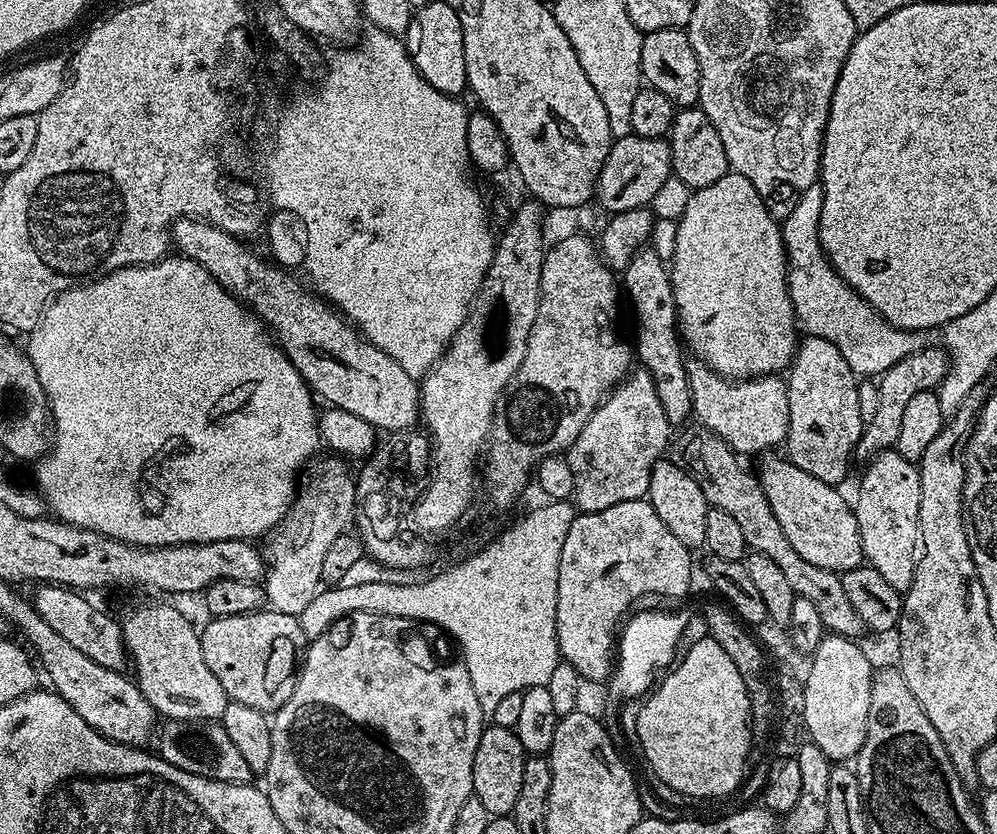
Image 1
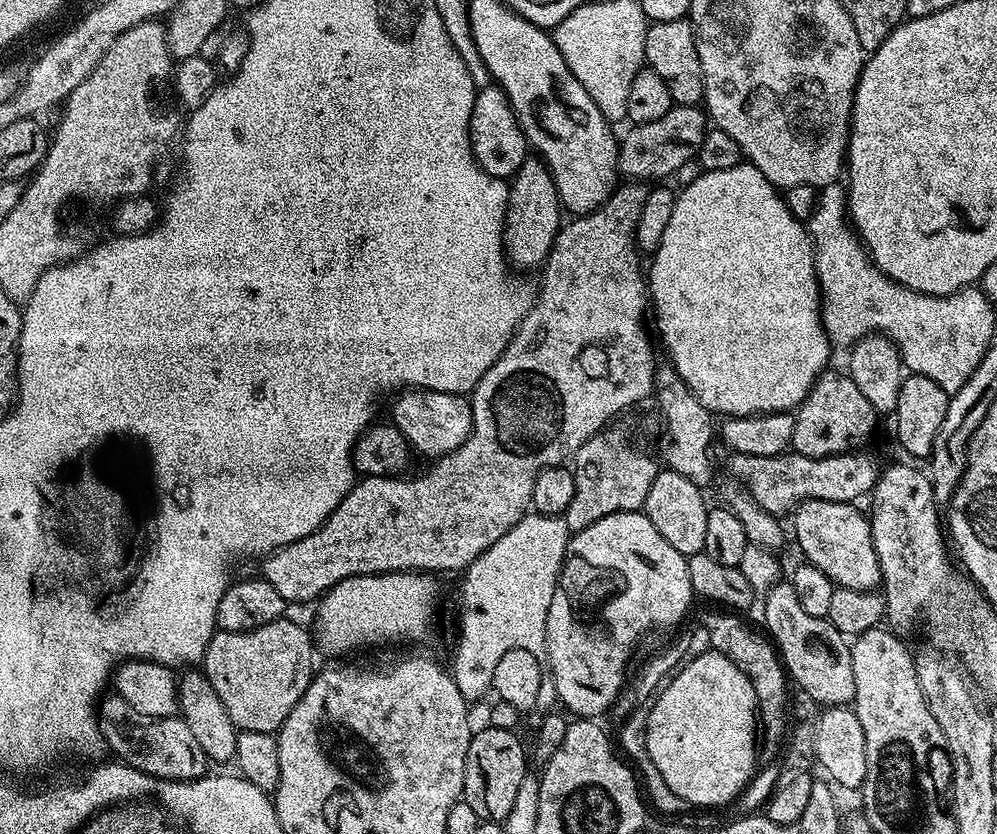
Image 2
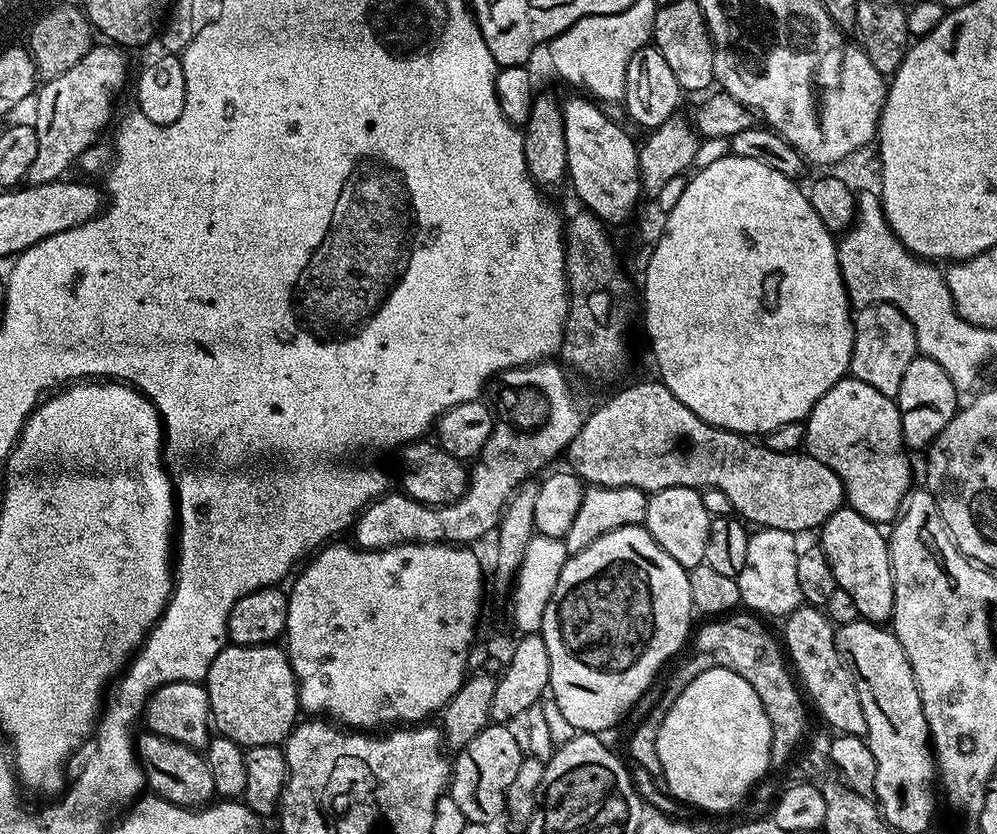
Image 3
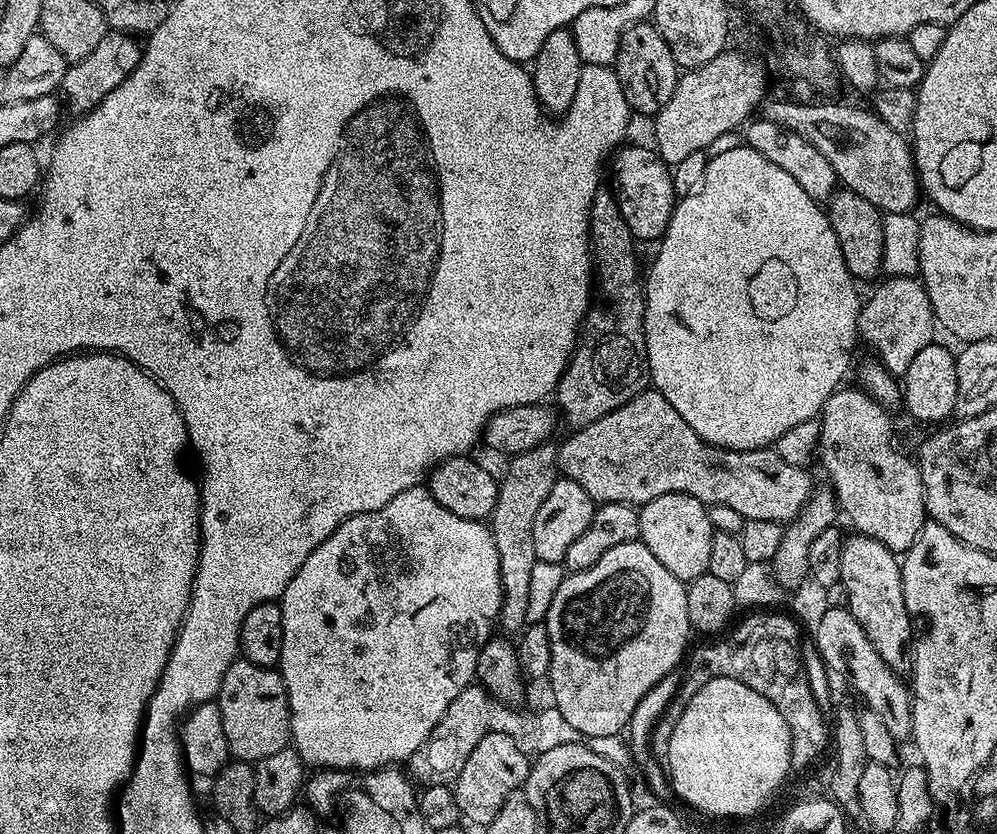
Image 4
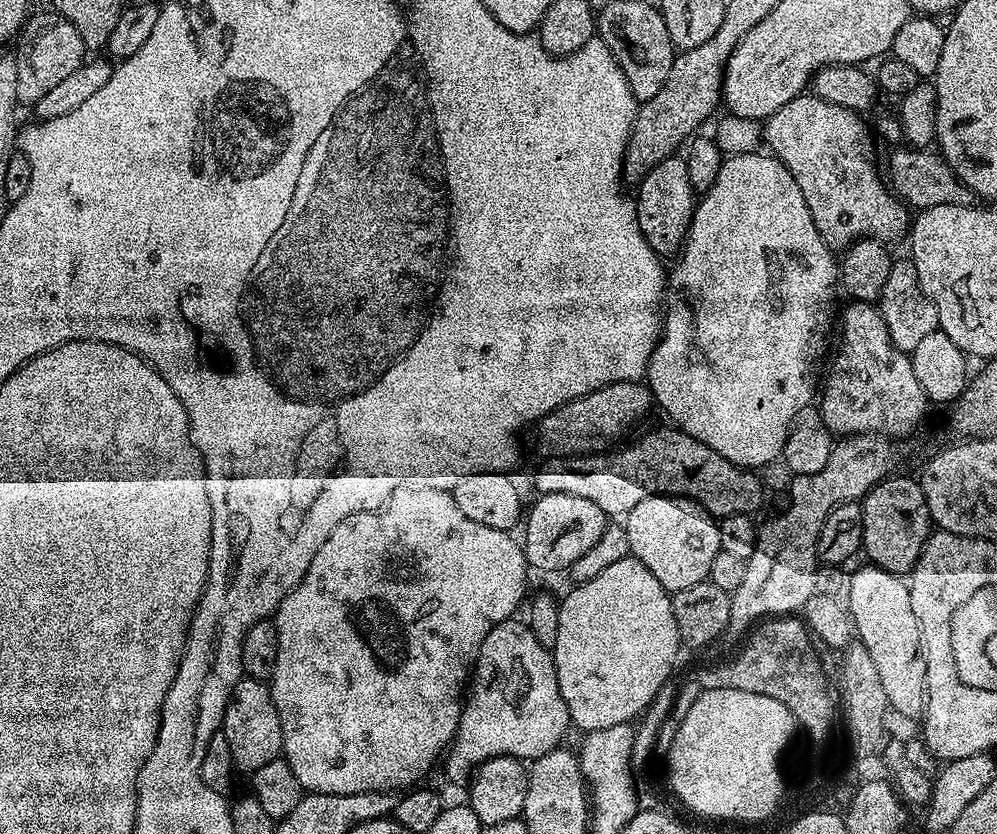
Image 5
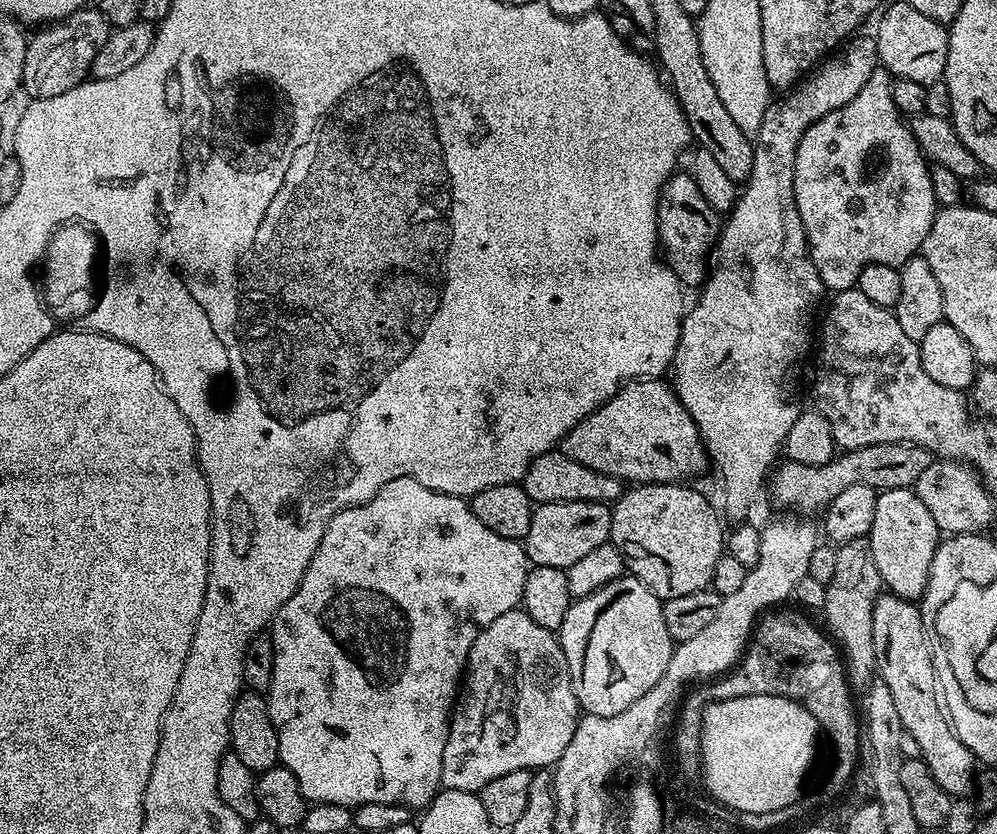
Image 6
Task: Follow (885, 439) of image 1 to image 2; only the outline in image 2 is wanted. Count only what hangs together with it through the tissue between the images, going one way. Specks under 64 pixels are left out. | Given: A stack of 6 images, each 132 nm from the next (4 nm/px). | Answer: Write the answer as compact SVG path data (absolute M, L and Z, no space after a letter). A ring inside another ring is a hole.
M864 450L839 452L837 456L804 456L800 452L787 451L777 456L755 456L735 453L728 468L737 484L742 485L752 495L754 502L762 506L771 516L783 517L783 512L791 513L805 500L829 500L850 504L859 501L859 496L867 497L880 479L882 464Z

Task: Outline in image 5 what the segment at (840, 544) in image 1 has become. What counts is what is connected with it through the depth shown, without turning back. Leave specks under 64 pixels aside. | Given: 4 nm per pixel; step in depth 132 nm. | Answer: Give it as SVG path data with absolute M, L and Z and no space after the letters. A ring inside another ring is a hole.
M875 566L860 568L850 575L850 590L848 591L848 613L852 615L852 627L855 639L862 646L866 646L874 667L878 669L878 679L882 681L882 690L886 690L889 709L893 713L901 712L910 719L919 721L924 714L924 707L928 701L926 690L926 662L920 647L920 631L918 618L914 618L914 606L910 606L909 581L903 576L895 576Z

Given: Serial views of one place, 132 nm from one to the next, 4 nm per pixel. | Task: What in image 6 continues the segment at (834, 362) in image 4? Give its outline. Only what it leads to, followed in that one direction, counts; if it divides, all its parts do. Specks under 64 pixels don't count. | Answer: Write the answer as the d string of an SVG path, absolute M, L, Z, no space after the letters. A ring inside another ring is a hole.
M872 34L860 35L853 35L815 71L805 75L785 95L789 95L785 100L767 105L758 143L755 145L756 157L752 173L737 195L732 211L727 213L714 249L715 259L717 256L720 261L717 262L716 269L714 264L707 273L699 289L700 297L697 298L696 305L687 309L680 326L680 341L670 369L670 384L686 414L690 414L690 418L696 423L696 430L704 443L709 461L714 468L716 464L720 471L720 480L724 483L723 515L728 515L732 522L749 519L748 511L759 498L760 487L763 484L765 487L777 463L776 455L781 455L786 434L790 434L790 426L794 426L794 418L798 418L802 411L800 400L796 397L796 388L788 375L799 362L800 355L807 350L808 343L809 348L813 343L814 321L817 319L816 303L819 302L820 295L825 295L826 289L812 261L802 218L798 214L794 198L794 162L796 151L808 127L822 119L831 109L846 106L846 102L850 102L850 98L854 98L854 94L858 94L858 90L862 90L862 86L870 82L870 74L874 74L878 66L876 37Z

